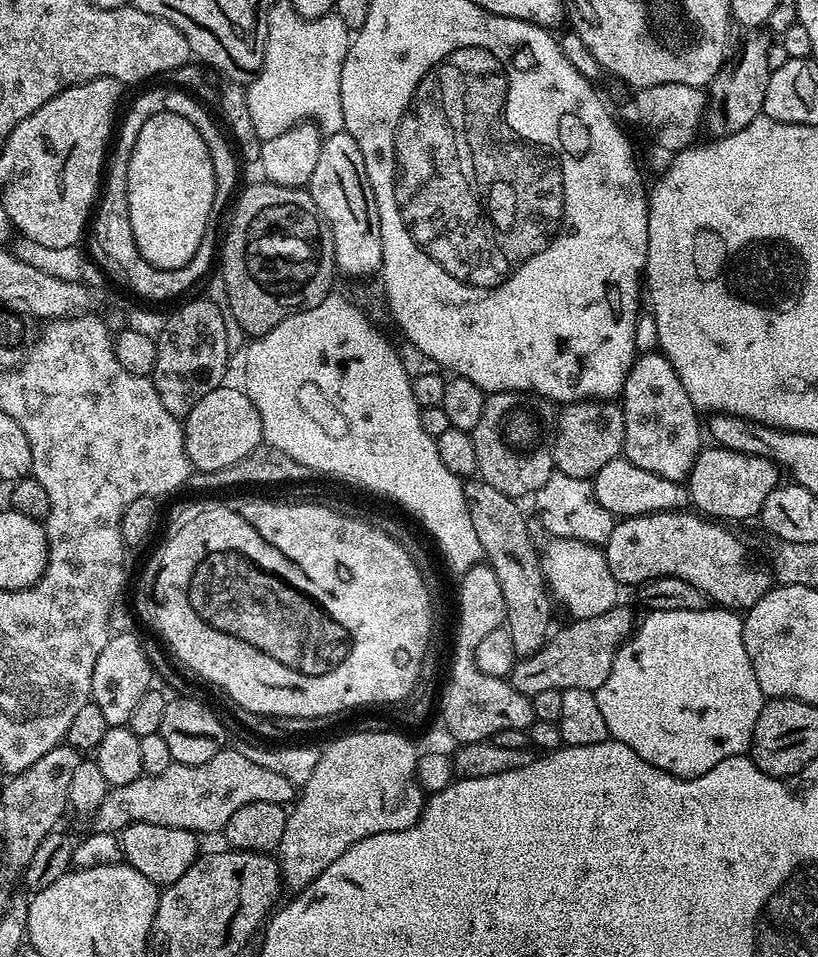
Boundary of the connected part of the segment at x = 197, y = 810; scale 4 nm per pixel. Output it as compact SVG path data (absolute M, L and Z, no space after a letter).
M235 747L221 748L210 762L201 764L177 764L173 762L162 774L157 776L139 776L134 782L126 782L126 786L109 788L98 813L99 831L119 833L127 824L134 822L150 822L154 826L170 826L181 828L187 832L203 834L203 832L219 833L226 826L230 814L242 810L242 806L250 806L250 802L274 802L275 804L291 805L297 799L297 785L282 774L264 769L256 762L250 762L243 754L238 754Z

